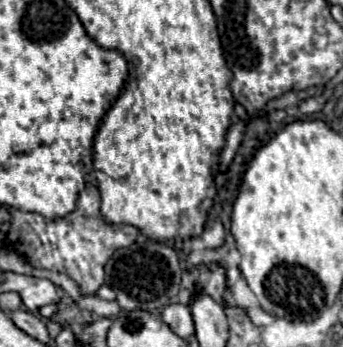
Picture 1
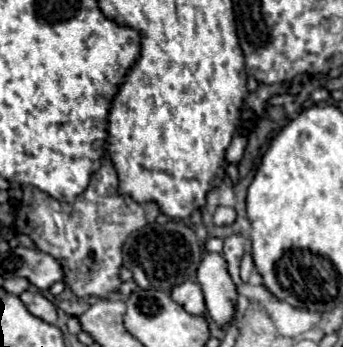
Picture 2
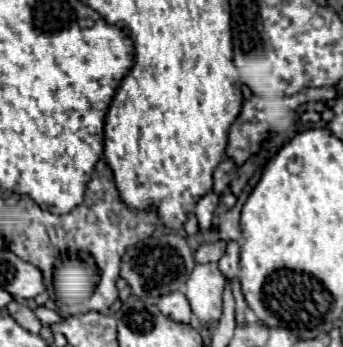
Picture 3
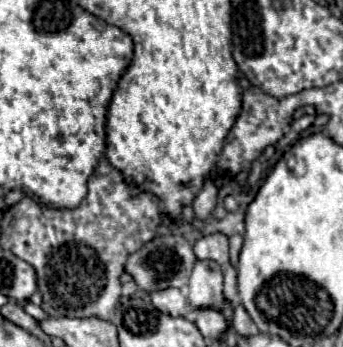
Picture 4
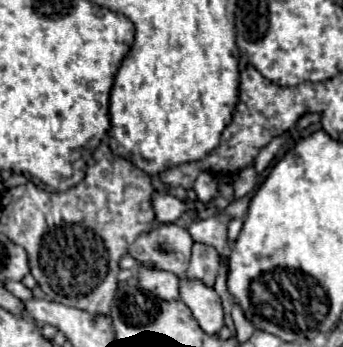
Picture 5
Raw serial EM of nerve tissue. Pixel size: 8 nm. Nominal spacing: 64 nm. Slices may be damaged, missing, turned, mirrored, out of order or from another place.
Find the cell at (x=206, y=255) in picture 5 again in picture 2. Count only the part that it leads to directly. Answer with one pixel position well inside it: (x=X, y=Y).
(x=213, y=273)

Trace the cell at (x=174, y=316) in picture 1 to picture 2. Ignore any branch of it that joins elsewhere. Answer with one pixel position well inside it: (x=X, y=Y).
(x=189, y=294)

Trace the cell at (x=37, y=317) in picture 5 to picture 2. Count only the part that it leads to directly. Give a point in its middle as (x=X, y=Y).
(x=104, y=321)

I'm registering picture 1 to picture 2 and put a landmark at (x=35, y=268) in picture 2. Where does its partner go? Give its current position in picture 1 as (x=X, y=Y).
(x=21, y=288)

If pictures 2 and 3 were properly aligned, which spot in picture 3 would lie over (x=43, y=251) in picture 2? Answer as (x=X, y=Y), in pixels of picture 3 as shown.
(x=34, y=261)

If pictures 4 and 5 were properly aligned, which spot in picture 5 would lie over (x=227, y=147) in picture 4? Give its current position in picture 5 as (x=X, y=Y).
(x=227, y=136)

